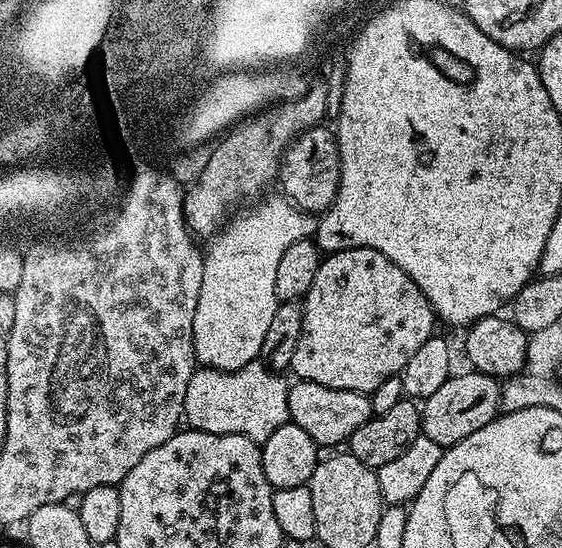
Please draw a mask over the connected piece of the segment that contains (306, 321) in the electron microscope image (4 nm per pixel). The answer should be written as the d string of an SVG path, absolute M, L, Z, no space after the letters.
M343 248L329 253L316 270L302 304L302 333L290 368L300 380L340 390L373 394L384 378L399 375L412 354L435 335L436 313L428 298L396 262L371 248Z

